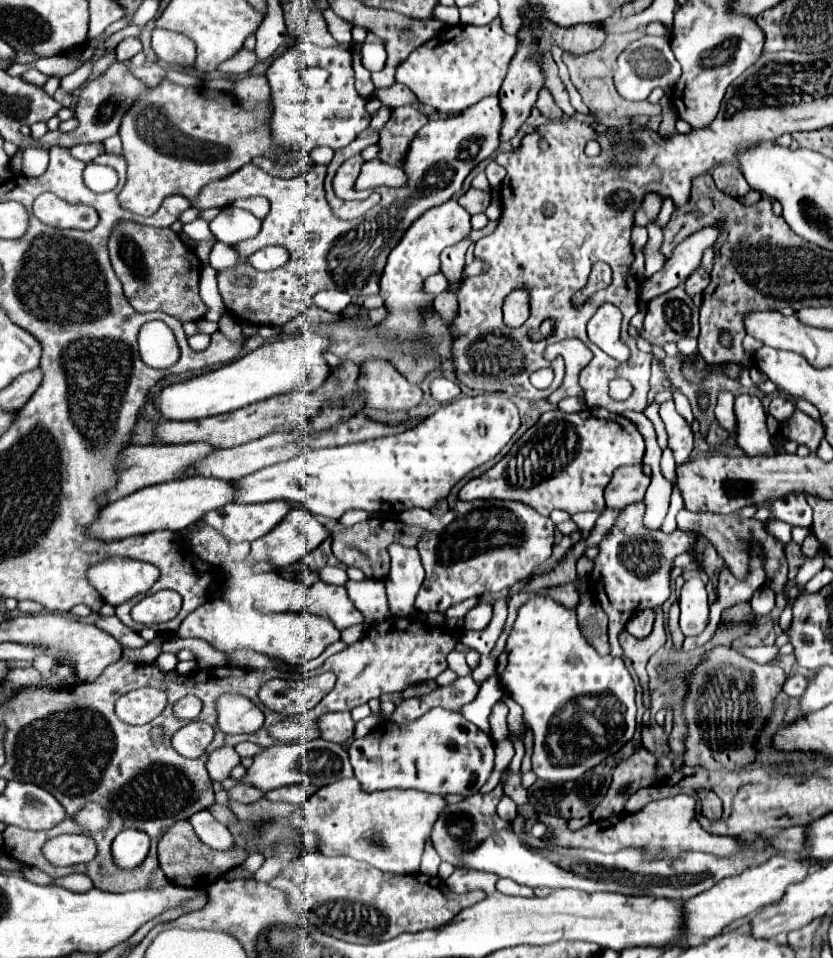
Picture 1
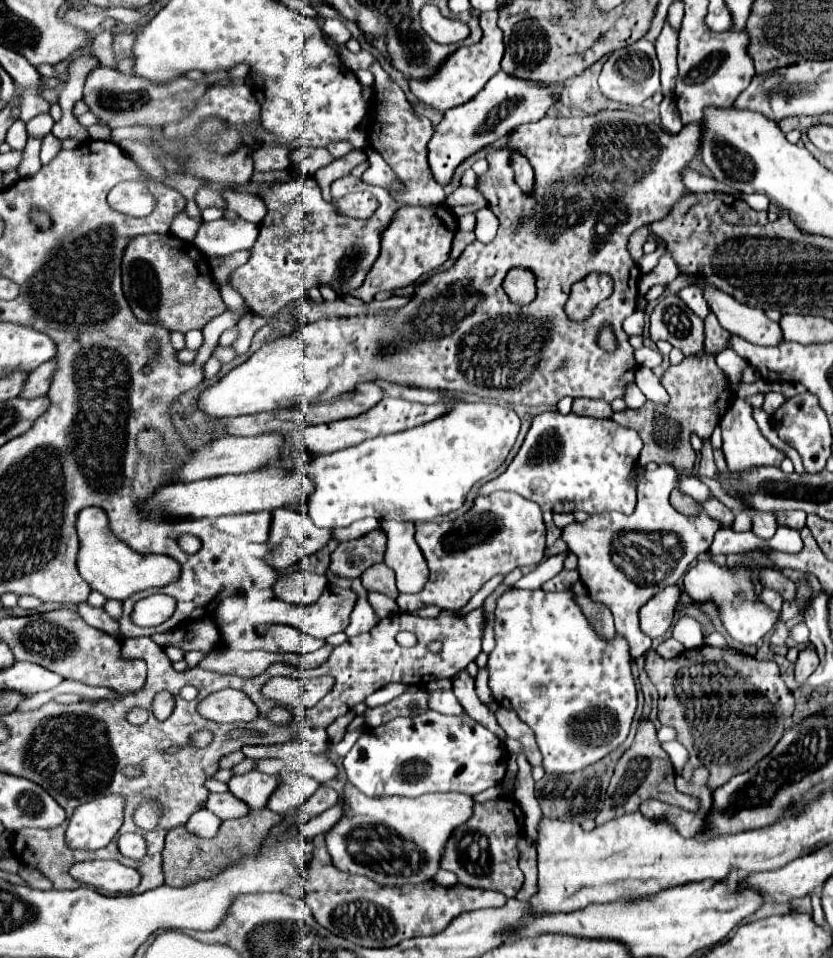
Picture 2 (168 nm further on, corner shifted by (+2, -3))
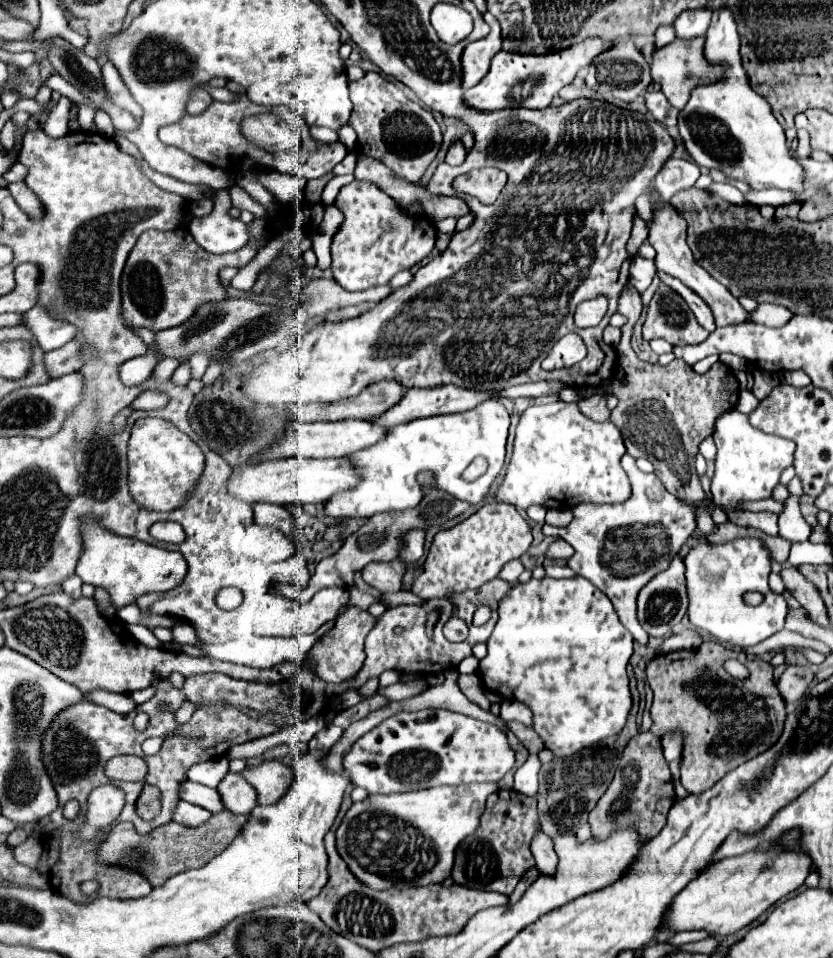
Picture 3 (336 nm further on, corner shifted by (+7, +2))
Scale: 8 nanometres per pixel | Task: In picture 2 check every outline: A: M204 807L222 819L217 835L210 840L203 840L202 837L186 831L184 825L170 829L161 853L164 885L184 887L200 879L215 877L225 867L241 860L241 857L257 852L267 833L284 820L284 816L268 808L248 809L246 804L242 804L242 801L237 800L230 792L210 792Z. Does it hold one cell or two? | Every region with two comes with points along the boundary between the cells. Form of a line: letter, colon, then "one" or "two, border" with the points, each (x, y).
A: two, border (250, 812), (243, 816), (228, 818), (222, 821)

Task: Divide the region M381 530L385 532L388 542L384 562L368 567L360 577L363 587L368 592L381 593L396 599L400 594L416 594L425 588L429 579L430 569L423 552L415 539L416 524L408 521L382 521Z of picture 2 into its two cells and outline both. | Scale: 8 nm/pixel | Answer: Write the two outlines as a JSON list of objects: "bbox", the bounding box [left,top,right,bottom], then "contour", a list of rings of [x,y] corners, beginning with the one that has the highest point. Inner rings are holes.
[{"bbox":[381,521,430,594],"contour":[[[382,521],[381,530],[388,542],[384,563],[396,576],[400,594],[416,594],[425,588],[430,569],[415,539],[416,524],[408,521]]]},{"bbox":[360,562,400,599],"contour":[[[384,562],[368,567],[360,577],[364,589],[368,592],[381,593],[392,599],[396,599],[400,595],[396,587],[396,576]]]}]

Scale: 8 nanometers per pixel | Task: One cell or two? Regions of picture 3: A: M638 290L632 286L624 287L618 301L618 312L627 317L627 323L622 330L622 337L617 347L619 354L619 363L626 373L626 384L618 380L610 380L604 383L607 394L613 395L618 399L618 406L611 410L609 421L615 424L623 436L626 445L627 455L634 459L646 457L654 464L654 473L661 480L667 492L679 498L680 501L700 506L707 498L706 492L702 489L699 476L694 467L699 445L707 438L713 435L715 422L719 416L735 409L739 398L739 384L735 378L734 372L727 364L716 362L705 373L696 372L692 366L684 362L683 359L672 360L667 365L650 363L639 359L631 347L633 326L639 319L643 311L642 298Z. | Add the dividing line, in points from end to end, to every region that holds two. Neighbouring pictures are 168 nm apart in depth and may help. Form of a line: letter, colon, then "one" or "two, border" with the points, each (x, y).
A: one

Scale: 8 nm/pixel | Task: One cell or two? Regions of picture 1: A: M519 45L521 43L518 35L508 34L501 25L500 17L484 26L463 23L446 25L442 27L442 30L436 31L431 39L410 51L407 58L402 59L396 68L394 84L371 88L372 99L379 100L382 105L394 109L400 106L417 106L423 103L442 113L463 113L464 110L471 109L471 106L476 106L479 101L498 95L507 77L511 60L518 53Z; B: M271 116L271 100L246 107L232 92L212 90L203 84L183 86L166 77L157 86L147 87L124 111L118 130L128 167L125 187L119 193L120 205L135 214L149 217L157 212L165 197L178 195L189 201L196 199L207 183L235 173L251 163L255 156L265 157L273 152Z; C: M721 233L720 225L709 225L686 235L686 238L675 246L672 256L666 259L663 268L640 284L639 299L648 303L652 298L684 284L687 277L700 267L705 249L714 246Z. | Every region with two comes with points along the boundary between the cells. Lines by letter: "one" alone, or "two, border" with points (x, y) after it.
A: two, border (396, 81), (404, 84), (420, 102)
B: one
C: one

